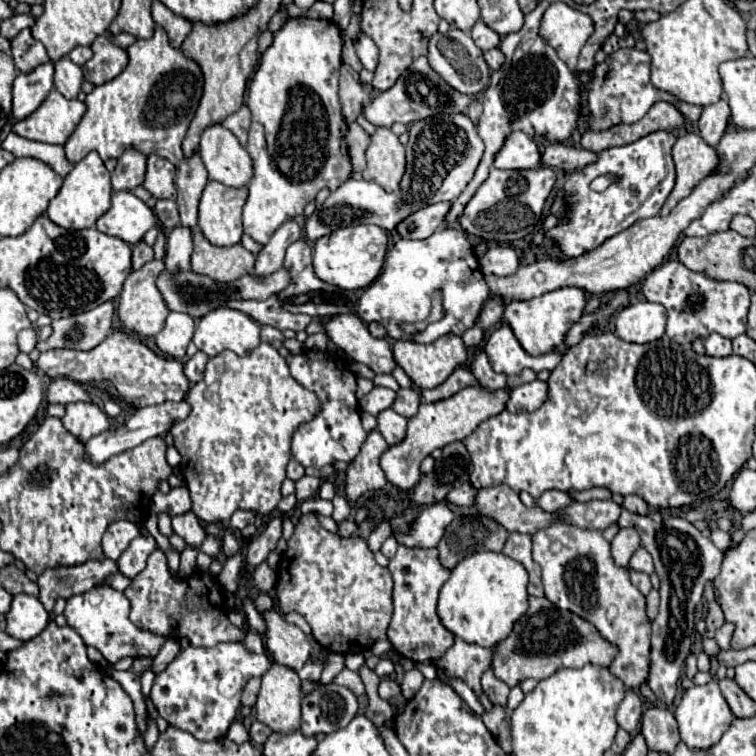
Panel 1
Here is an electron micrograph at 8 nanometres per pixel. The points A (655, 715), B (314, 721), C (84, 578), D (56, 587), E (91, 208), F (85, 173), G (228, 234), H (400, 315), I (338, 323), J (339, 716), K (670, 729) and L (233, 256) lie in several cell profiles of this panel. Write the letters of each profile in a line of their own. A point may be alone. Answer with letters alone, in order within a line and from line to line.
A K
B J
C D
E F
G
H
I
L

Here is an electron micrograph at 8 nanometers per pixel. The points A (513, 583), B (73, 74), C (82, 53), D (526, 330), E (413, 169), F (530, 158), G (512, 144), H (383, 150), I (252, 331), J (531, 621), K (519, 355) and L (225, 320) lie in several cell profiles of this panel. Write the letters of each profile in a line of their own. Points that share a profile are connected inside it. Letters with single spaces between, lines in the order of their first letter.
A
B
C
D
E
F G
H
I L
J
K

